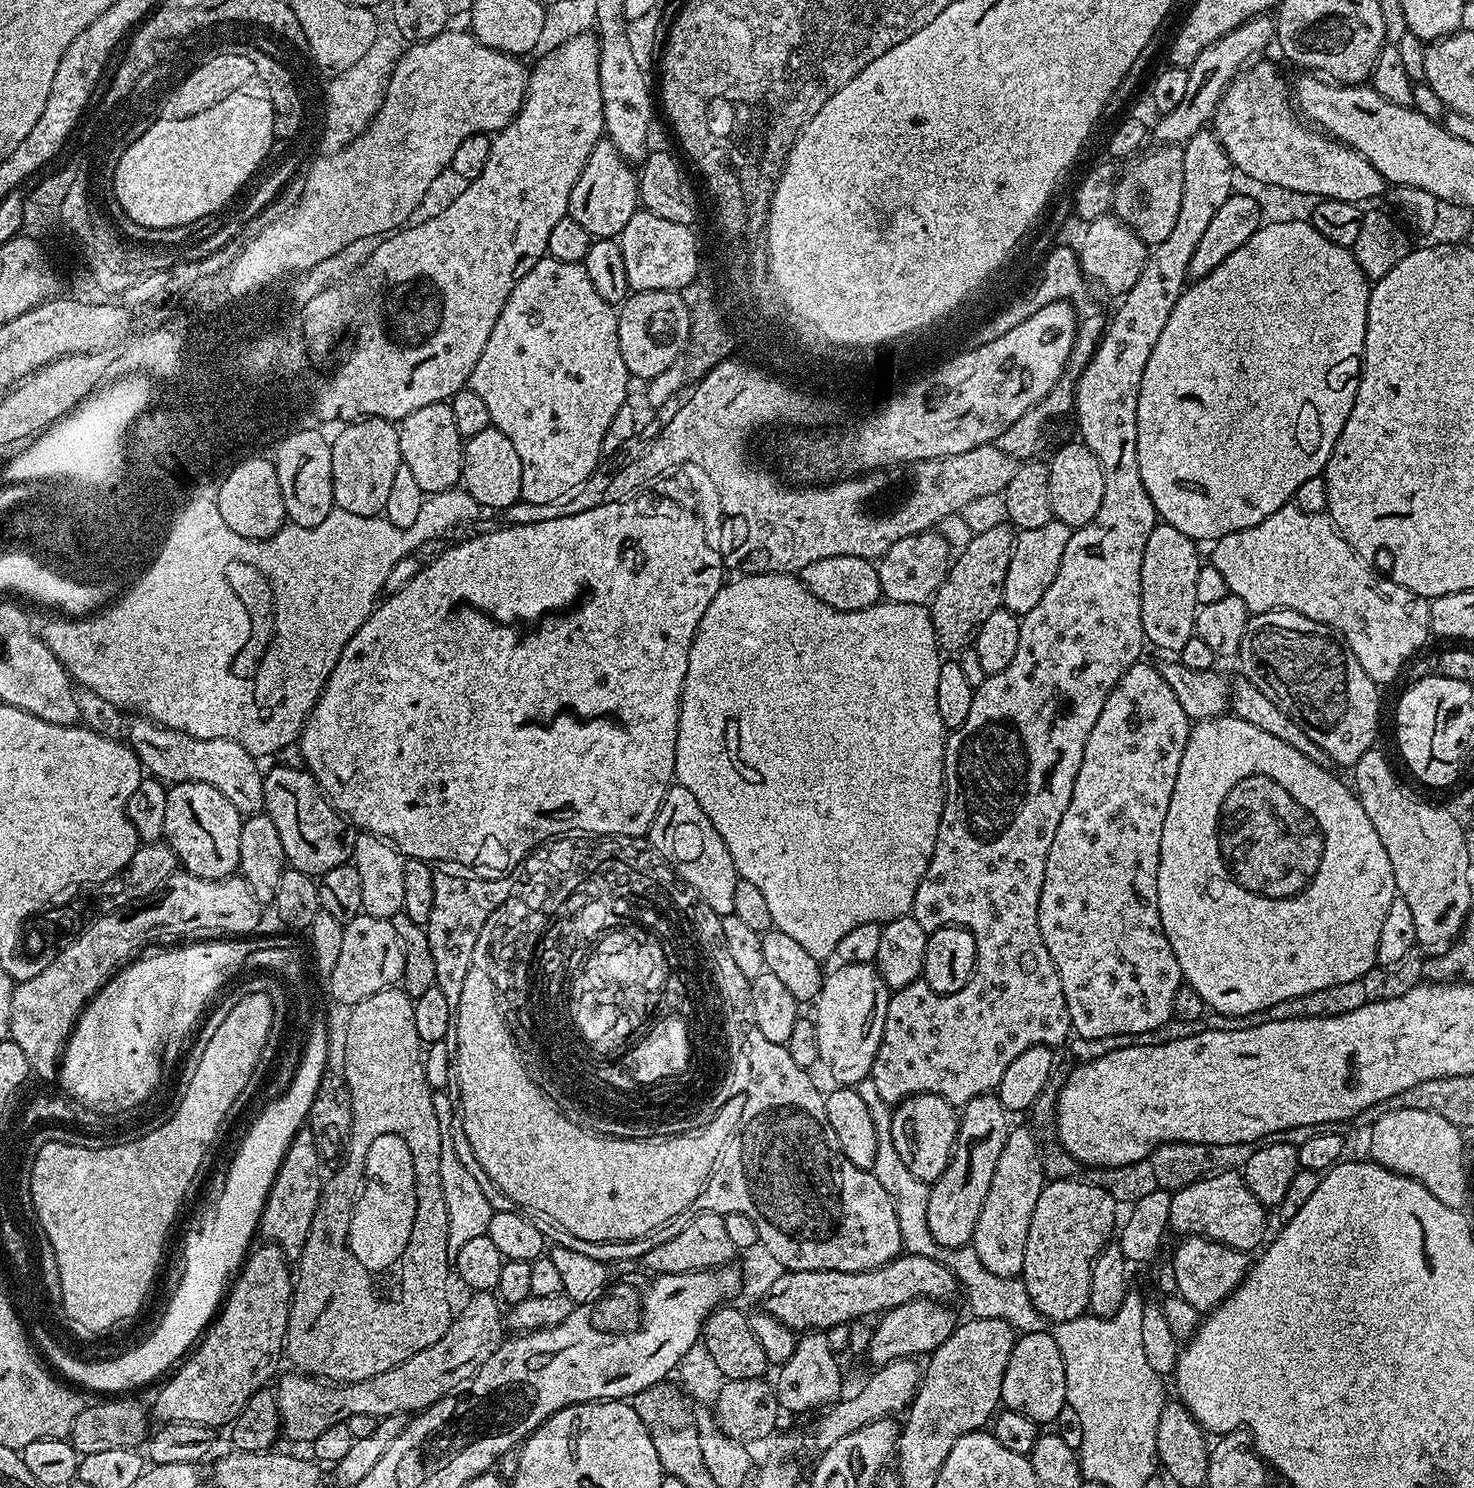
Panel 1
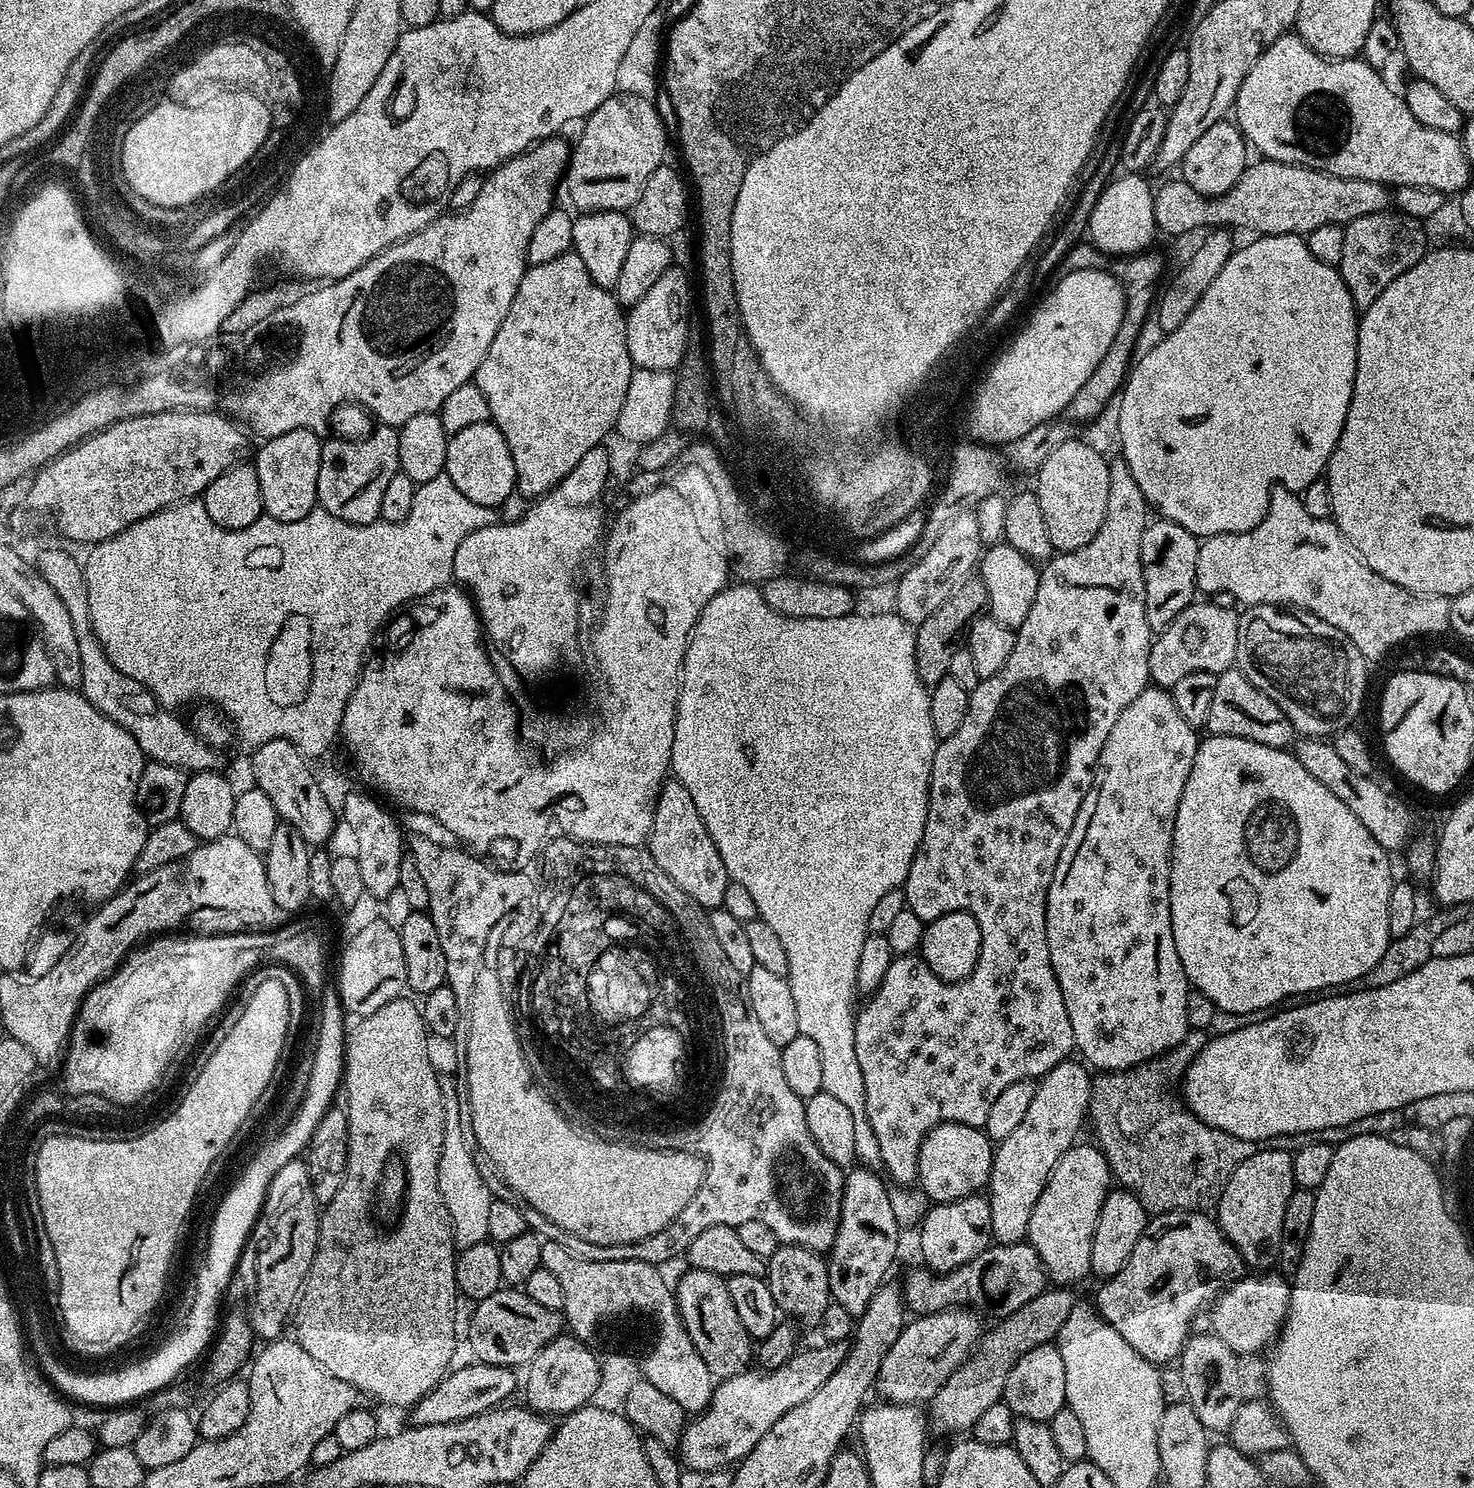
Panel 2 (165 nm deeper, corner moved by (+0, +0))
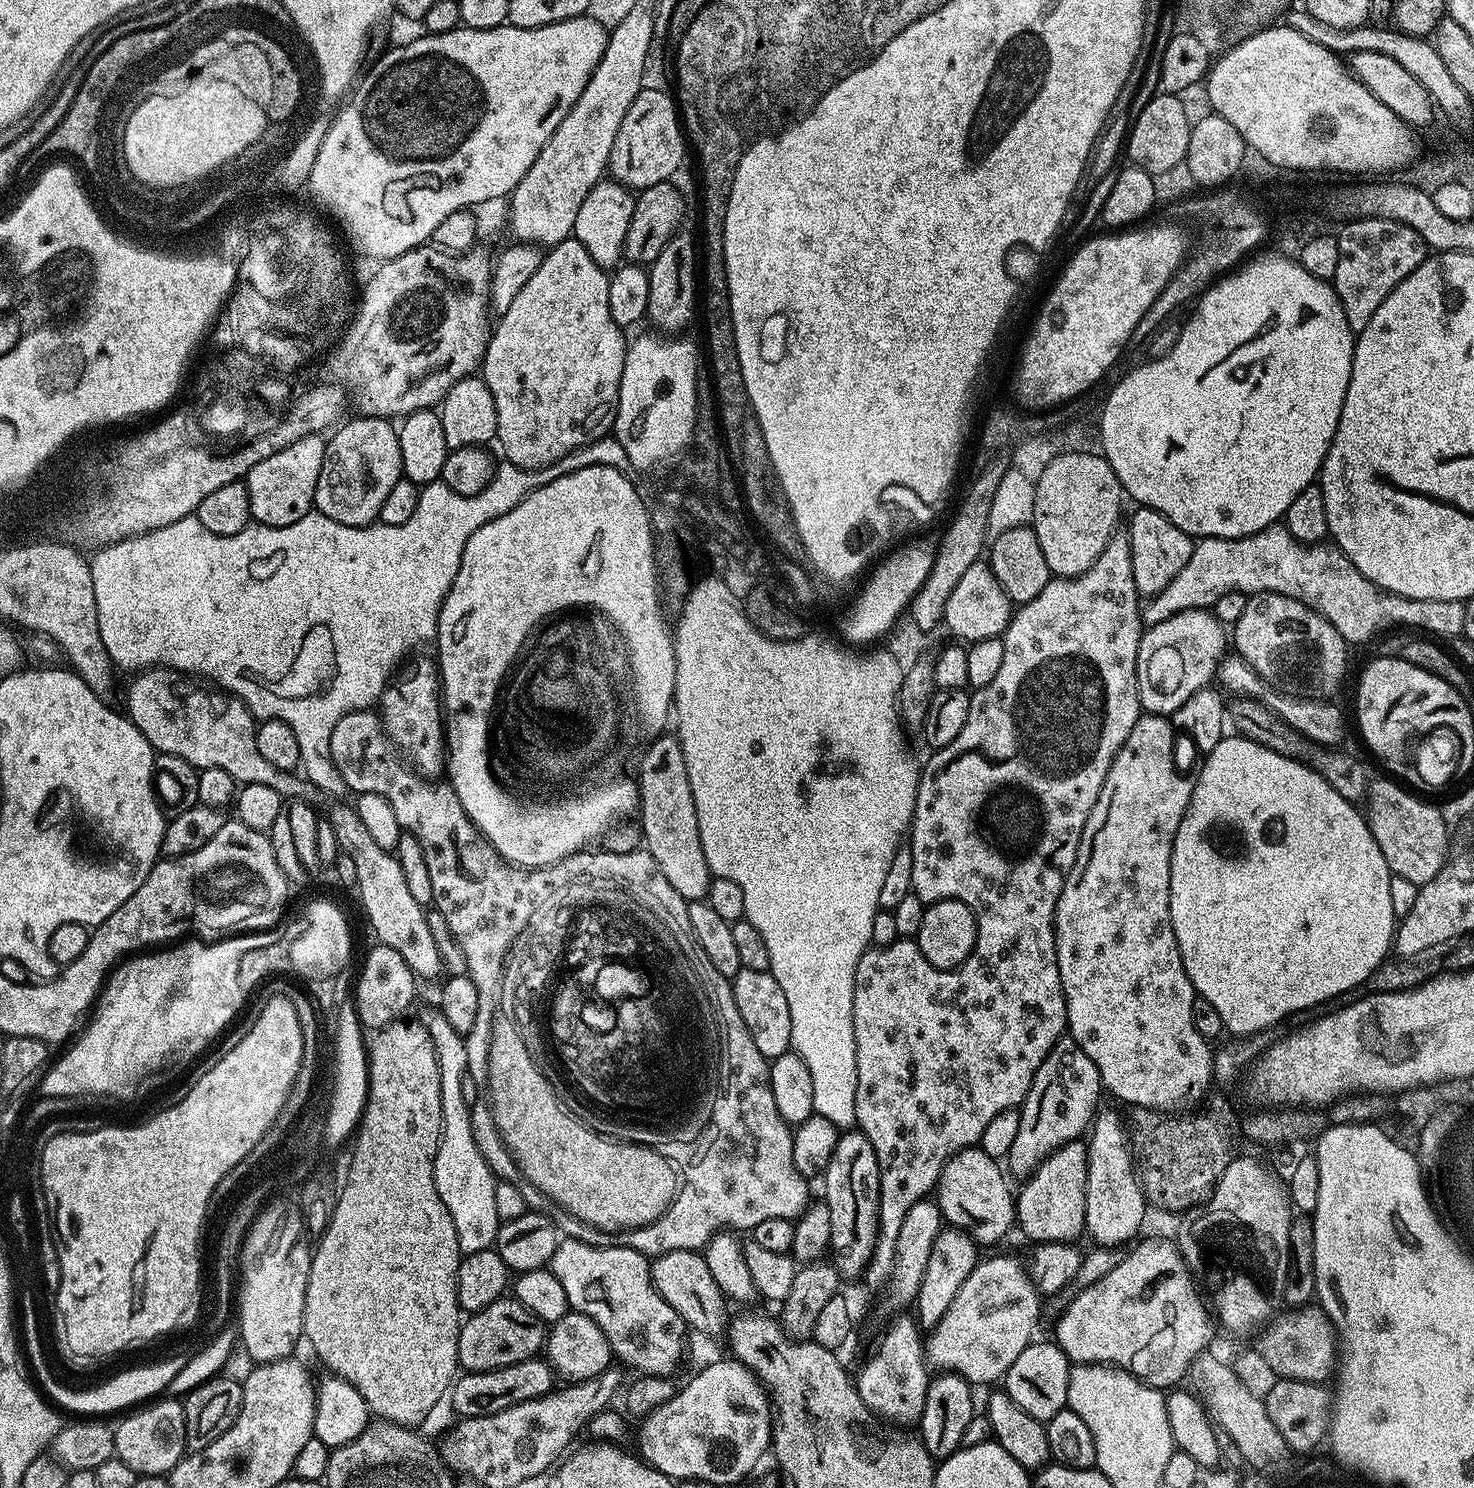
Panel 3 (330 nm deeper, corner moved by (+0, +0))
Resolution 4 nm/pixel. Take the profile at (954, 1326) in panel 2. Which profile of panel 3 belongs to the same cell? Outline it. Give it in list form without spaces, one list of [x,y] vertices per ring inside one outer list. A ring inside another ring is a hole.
[[[992,1256],[989,1260],[981,1259],[974,1266],[974,1270],[970,1270],[970,1278],[966,1278],[966,1282],[962,1282],[962,1290],[958,1290],[958,1294],[954,1298],[954,1302],[950,1302],[950,1310],[946,1310],[946,1314],[942,1316],[942,1322],[931,1333],[932,1336],[926,1340],[926,1360],[933,1369],[943,1370],[945,1373],[956,1373],[965,1378],[972,1386],[978,1384],[992,1384],[1003,1381],[1007,1376],[1010,1366],[1014,1366],[1014,1358],[1018,1358],[1018,1354],[1022,1354],[1022,1350],[1026,1350],[1028,1344],[1033,1343],[1036,1332],[1036,1323],[1040,1320],[1040,1300],[1041,1293],[1038,1291],[1037,1285],[1034,1283],[1029,1269],[1024,1268],[1012,1256]]]

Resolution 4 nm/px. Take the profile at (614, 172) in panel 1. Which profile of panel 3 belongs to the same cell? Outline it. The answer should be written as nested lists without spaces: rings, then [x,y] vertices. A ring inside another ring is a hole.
[[[663,87],[641,88],[638,98],[626,110],[626,118],[622,118],[622,126],[618,126],[618,138],[614,138],[614,150],[610,150],[608,168],[611,175],[627,188],[641,190],[654,186],[663,180],[671,181],[674,174],[680,168],[680,163],[684,160],[684,144],[686,148],[686,133],[682,127],[678,104],[671,95],[663,92]]]

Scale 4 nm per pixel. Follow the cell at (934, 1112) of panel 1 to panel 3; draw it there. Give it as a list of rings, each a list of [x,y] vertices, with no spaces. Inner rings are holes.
[[[978,1146],[963,1148],[957,1156],[952,1156],[948,1160],[934,1189],[936,1205],[940,1207],[940,1213],[943,1214],[945,1221],[951,1227],[968,1233],[980,1246],[998,1243],[1011,1228],[1014,1228],[1016,1218],[1014,1192],[1008,1189],[1008,1180],[1004,1177],[1005,1169],[1000,1169],[996,1164],[999,1164],[997,1157],[986,1154]]]

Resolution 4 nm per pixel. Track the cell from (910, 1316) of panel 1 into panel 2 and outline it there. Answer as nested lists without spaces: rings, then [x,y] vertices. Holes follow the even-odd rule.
[[[820,1342],[817,1348],[808,1348],[805,1352],[804,1349],[797,1351],[795,1356],[791,1356],[786,1363],[777,1368],[755,1370],[756,1372],[745,1370],[736,1376],[723,1377],[712,1392],[708,1407],[685,1423],[684,1433],[678,1445],[678,1459],[681,1465],[687,1471],[689,1468],[692,1472],[716,1472],[719,1468],[731,1469],[739,1464],[747,1458],[750,1450],[754,1450],[754,1446],[758,1446],[758,1442],[762,1442],[766,1430],[770,1430],[770,1426],[774,1426],[774,1422],[778,1422],[778,1418],[782,1418],[786,1410],[794,1410],[798,1402],[806,1402],[806,1398],[810,1398],[810,1394],[814,1394],[814,1390],[818,1390],[818,1386],[822,1386],[822,1382],[826,1382],[826,1378],[830,1378],[834,1370],[838,1370],[838,1366],[842,1366],[847,1356],[847,1343]]]

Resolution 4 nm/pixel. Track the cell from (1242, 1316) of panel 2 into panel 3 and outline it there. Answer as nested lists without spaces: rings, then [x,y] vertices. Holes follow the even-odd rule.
[[[1305,1306],[1287,1314],[1273,1319],[1267,1329],[1268,1341],[1262,1351],[1270,1368],[1282,1380],[1305,1380],[1311,1384],[1327,1381],[1327,1376],[1338,1368],[1338,1333],[1332,1321],[1319,1306]]]

